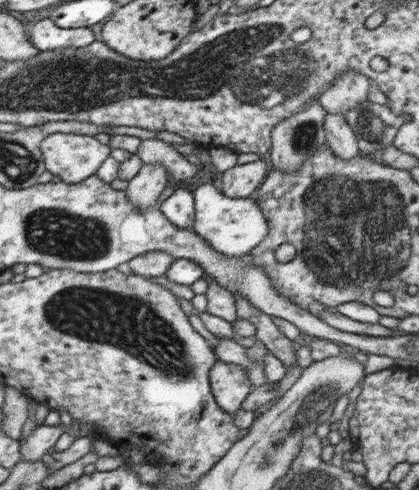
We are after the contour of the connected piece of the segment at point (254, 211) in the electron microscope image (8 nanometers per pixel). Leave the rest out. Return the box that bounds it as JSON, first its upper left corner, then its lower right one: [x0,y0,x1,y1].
[192,184,269,255]

